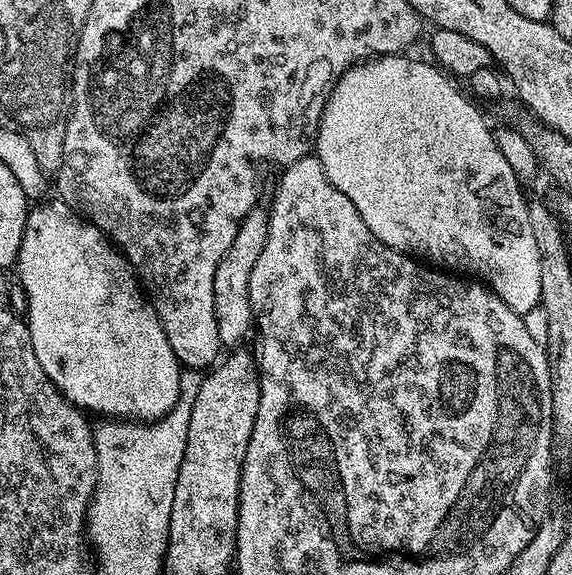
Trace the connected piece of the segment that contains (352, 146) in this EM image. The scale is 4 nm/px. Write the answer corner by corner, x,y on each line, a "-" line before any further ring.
411,55
372,57
370,61
361,61
343,72
325,103
325,111
321,115
321,123
315,136
314,156
319,158
329,183
333,183
337,191
349,195
349,203
357,207
357,215
365,219
365,227
369,227
369,231
373,231
373,235
377,235
381,243
416,259
430,259
432,262
442,263
456,274
474,275
496,293
514,313
522,315
533,311
533,307
540,305
541,263
537,259
537,243
533,240
533,227
529,223
529,201
528,198
523,198
524,186
519,184
513,168
509,167
508,160
498,150
492,127
487,126
486,119
479,114
480,106
466,92
463,94
455,86
458,84
444,70
431,63
426,65
423,61
414,61
407,56

